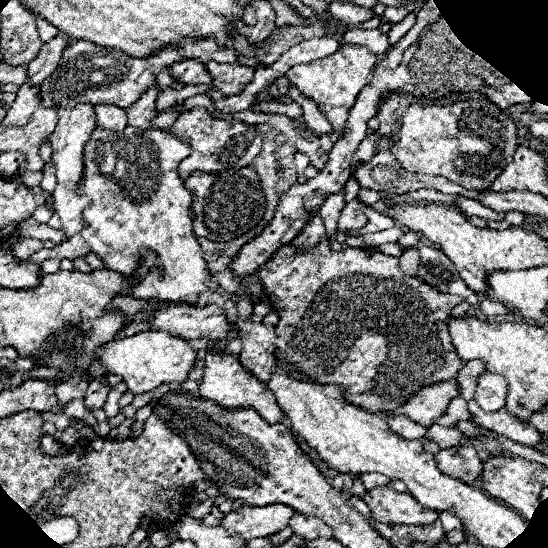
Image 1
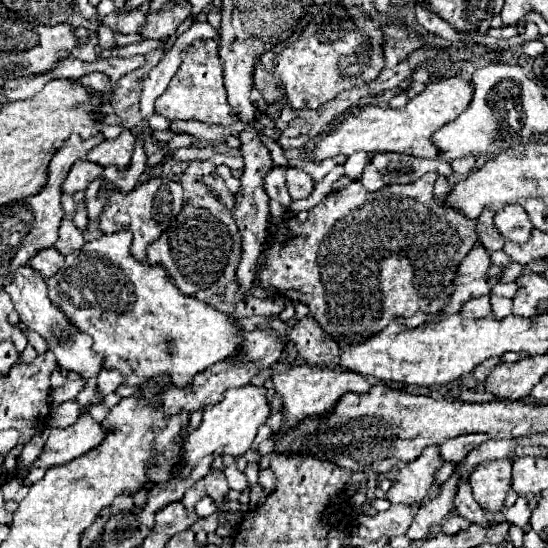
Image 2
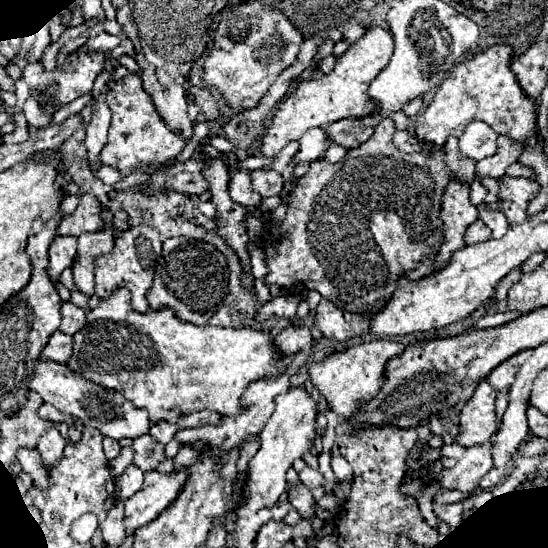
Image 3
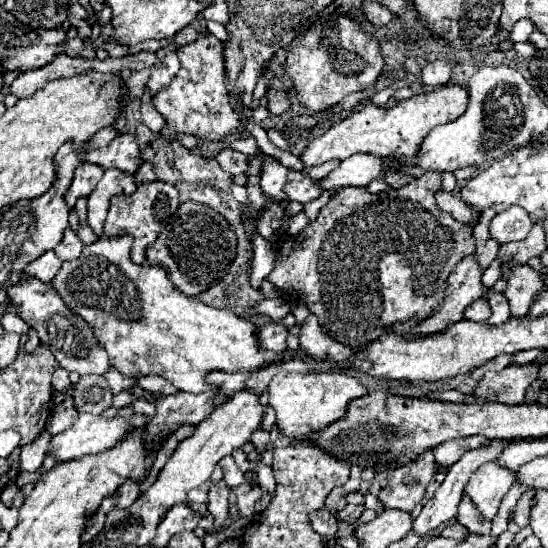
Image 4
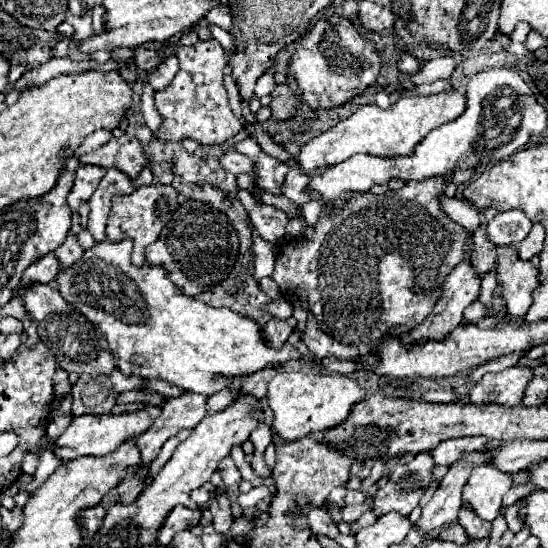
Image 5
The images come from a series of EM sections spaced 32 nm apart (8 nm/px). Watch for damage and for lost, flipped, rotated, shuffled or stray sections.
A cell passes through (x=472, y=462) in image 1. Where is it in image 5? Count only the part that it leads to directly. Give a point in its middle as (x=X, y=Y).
(x=520, y=278)

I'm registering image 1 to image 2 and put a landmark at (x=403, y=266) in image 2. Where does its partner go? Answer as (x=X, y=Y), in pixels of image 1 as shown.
(x=378, y=351)

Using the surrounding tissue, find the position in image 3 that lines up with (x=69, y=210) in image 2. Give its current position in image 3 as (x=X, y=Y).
(x=60, y=289)

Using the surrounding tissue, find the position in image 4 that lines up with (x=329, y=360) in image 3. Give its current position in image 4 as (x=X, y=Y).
(x=294, y=374)

